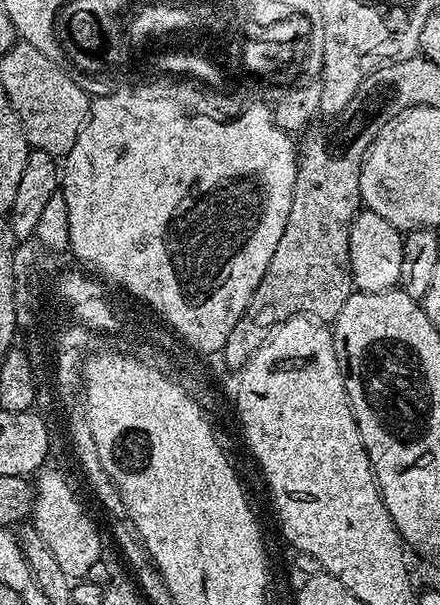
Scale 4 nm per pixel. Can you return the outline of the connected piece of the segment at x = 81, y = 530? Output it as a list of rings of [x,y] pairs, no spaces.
[[[43,470],[34,477],[35,506],[33,509],[33,527],[45,538],[45,546],[53,550],[53,558],[72,578],[86,577],[87,571],[101,558],[99,552],[99,532],[95,524],[83,513],[79,500],[67,480],[59,472]]]

